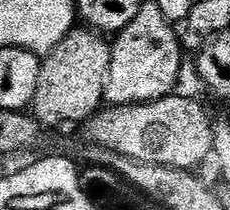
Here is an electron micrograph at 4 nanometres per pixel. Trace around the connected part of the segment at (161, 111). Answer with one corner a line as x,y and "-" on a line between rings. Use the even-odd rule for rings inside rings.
181,94
165,95
150,103
106,106
84,124
84,138
140,163
193,171
205,158
210,158
214,120
209,119
203,104

